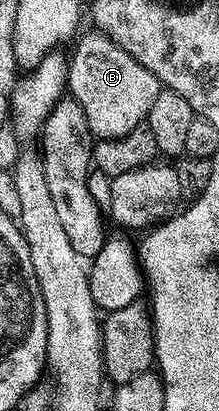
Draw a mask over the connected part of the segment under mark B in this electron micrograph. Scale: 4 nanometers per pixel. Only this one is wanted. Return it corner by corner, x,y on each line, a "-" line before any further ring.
92,33
81,34
72,47
77,62
89,62
89,66
85,66
81,74
73,74
73,68
67,64
66,89
83,108
94,139
118,138
148,119
151,104
163,87
151,71
135,60
135,56
123,52
123,48
116,46
106,34

